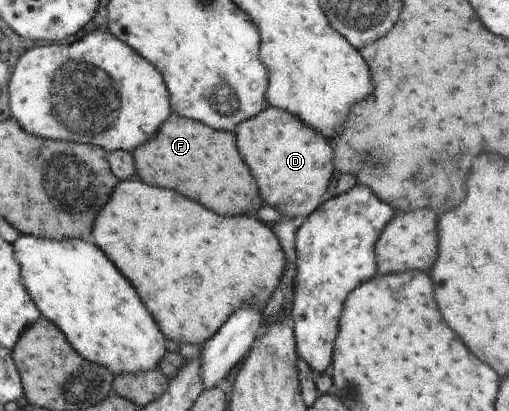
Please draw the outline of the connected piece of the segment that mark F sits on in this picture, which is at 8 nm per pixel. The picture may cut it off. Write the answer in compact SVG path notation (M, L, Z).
M171 113L156 135L134 149L133 156L137 179L149 185L175 189L177 193L207 205L207 209L215 209L215 213L256 217L261 209L255 179L237 153L233 133L215 131L203 122Z

